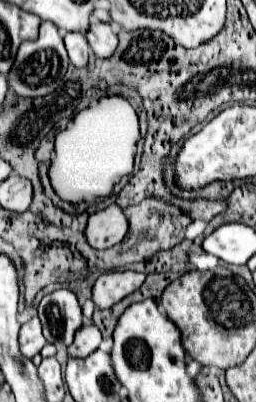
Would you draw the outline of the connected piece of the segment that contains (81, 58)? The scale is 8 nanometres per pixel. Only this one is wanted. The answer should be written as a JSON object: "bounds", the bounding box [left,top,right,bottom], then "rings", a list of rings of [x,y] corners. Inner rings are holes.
{"bounds":[63,32,91,68],"rings":[[[67,32],[63,40],[65,40],[65,48],[69,52],[71,64],[75,68],[85,68],[87,62],[89,62],[89,54],[91,54],[87,38],[83,34],[79,34],[79,32]]]}

